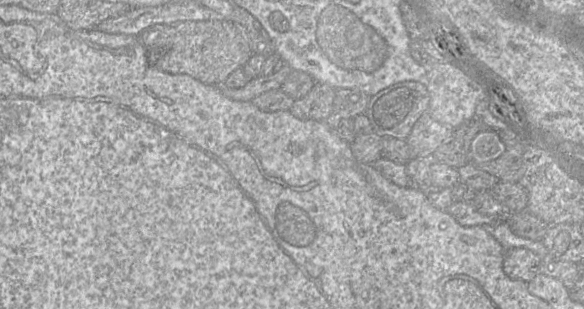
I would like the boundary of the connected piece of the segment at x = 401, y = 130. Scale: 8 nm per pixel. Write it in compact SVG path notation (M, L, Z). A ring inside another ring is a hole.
M405 81L391 85L371 96L363 114L367 116L372 130L383 138L407 139L413 125L423 113L428 112L429 93L425 82Z

